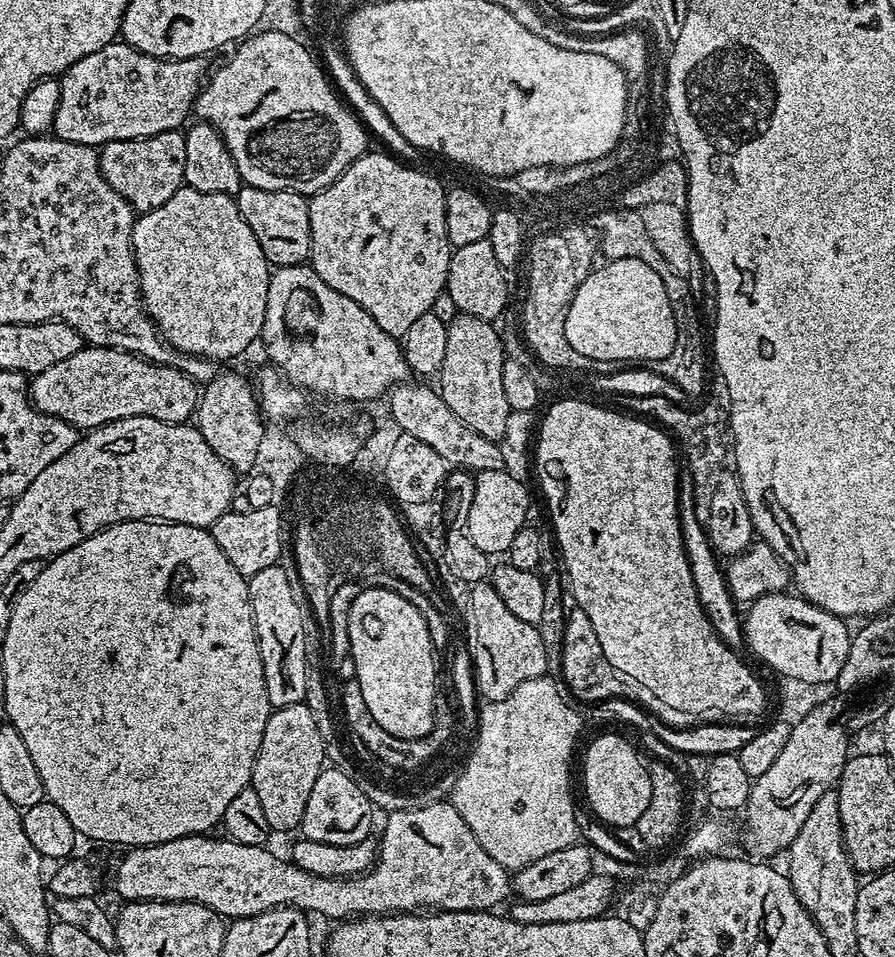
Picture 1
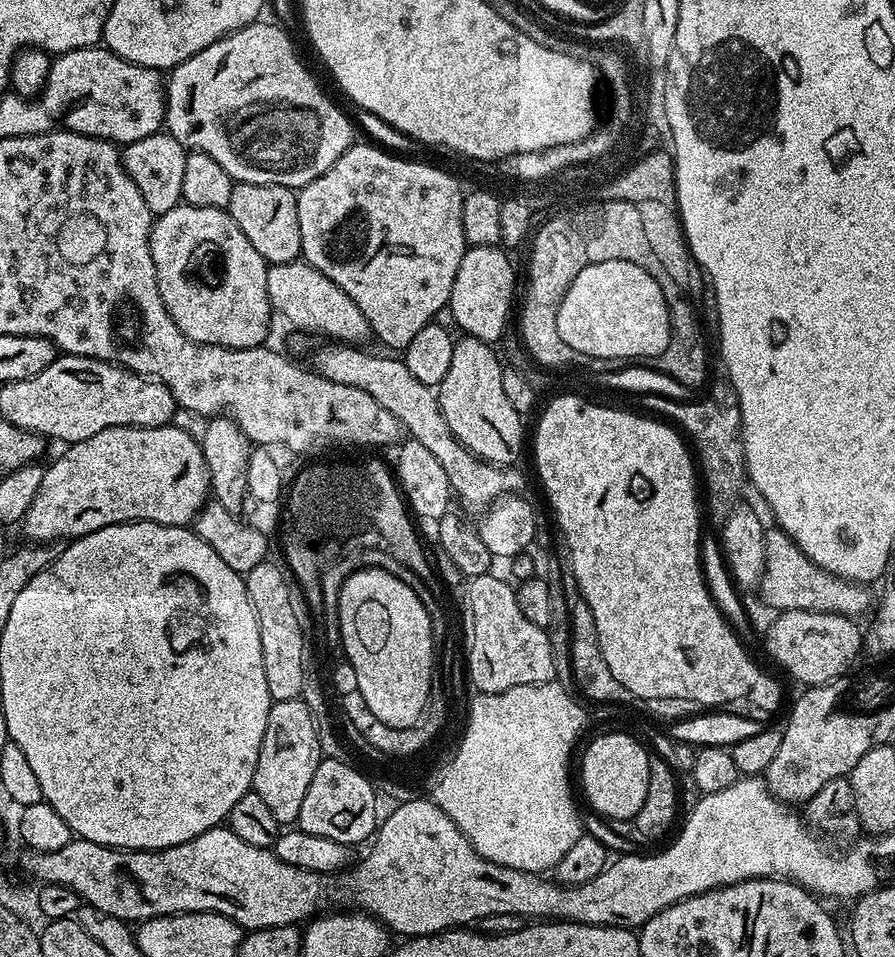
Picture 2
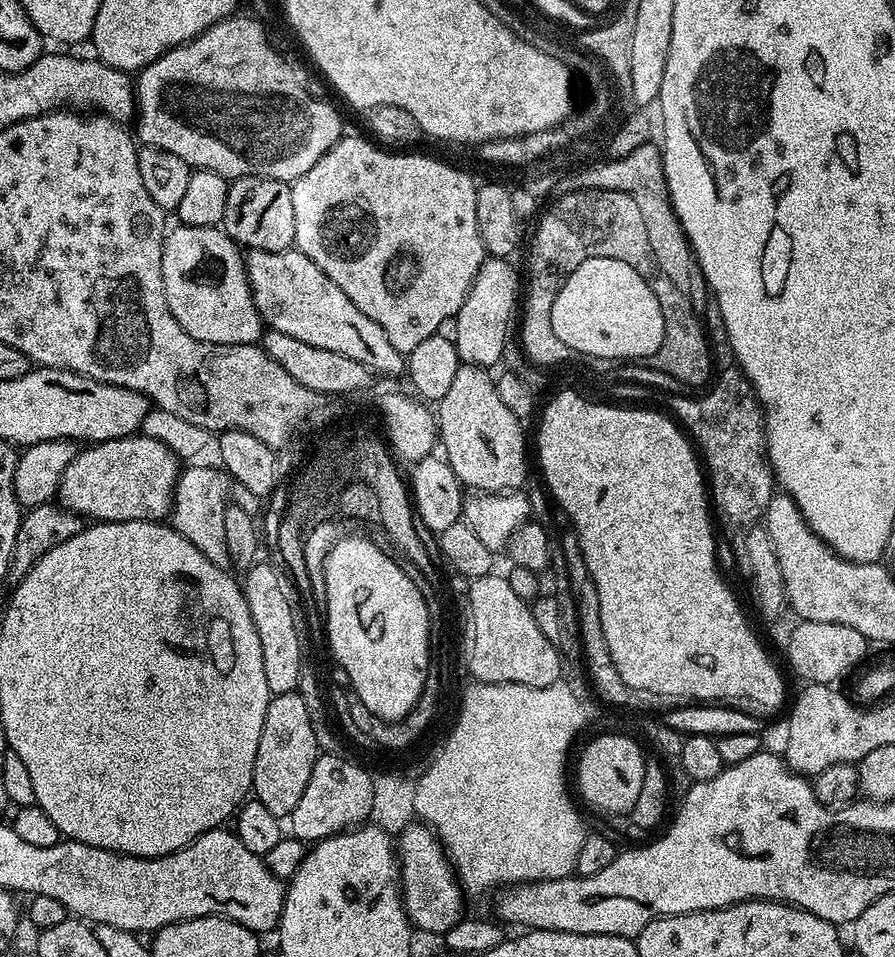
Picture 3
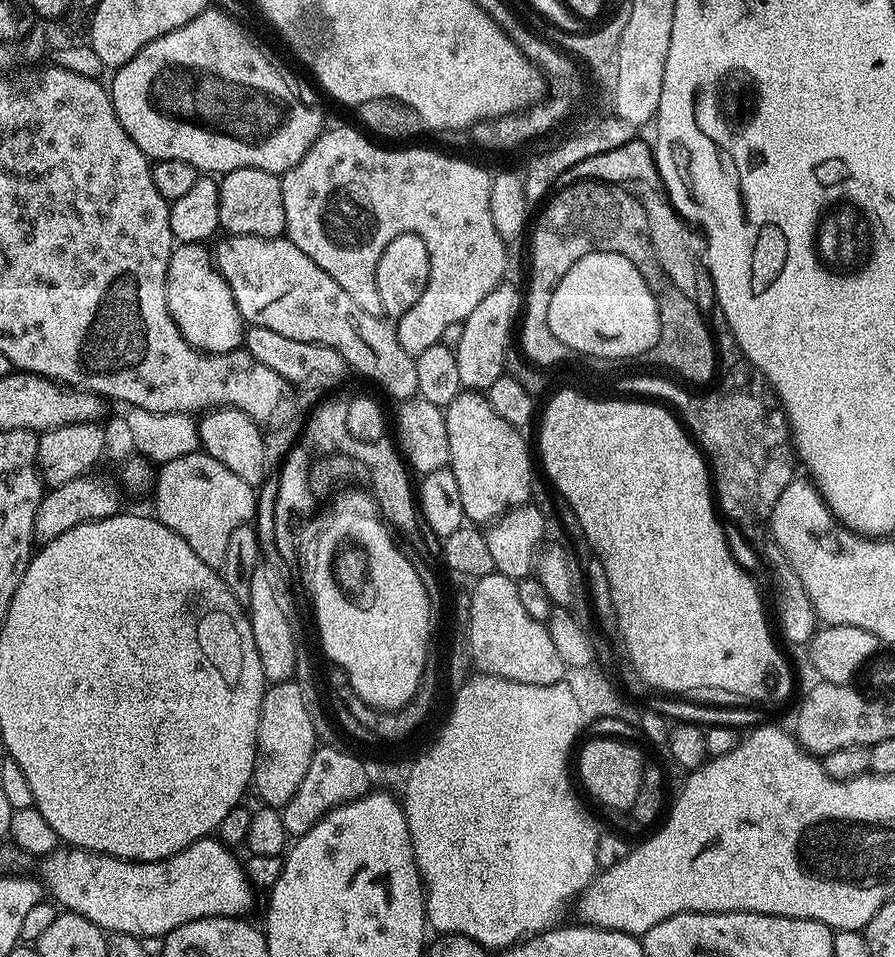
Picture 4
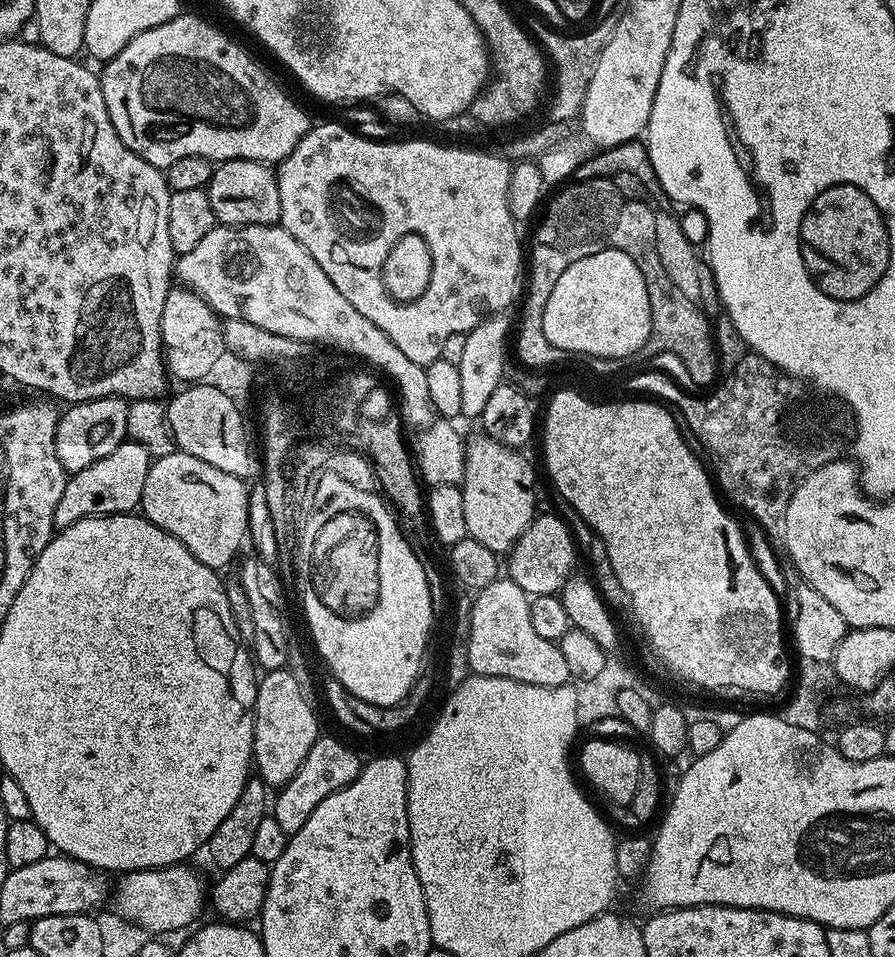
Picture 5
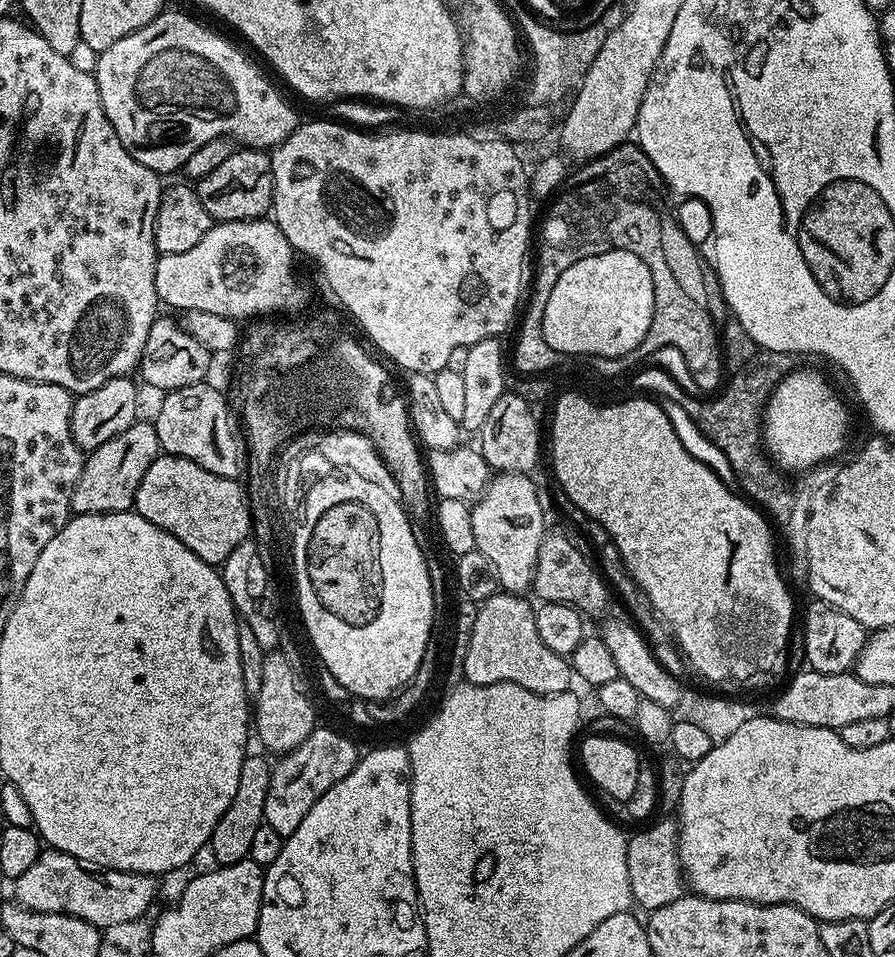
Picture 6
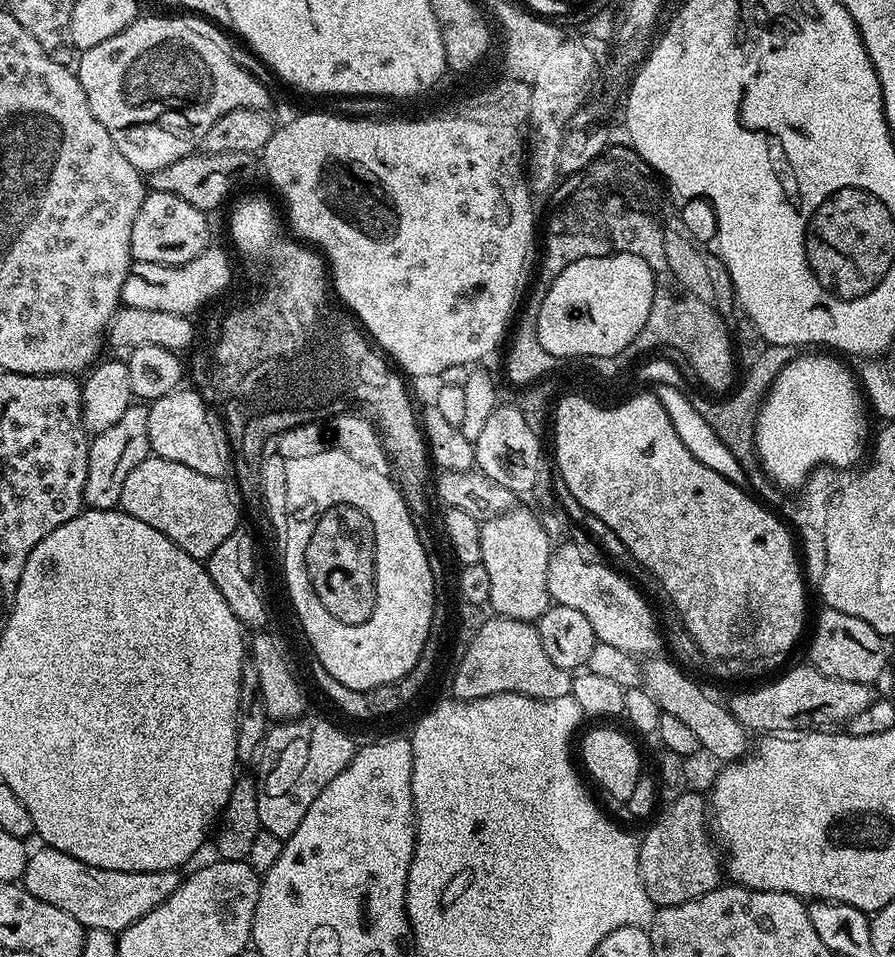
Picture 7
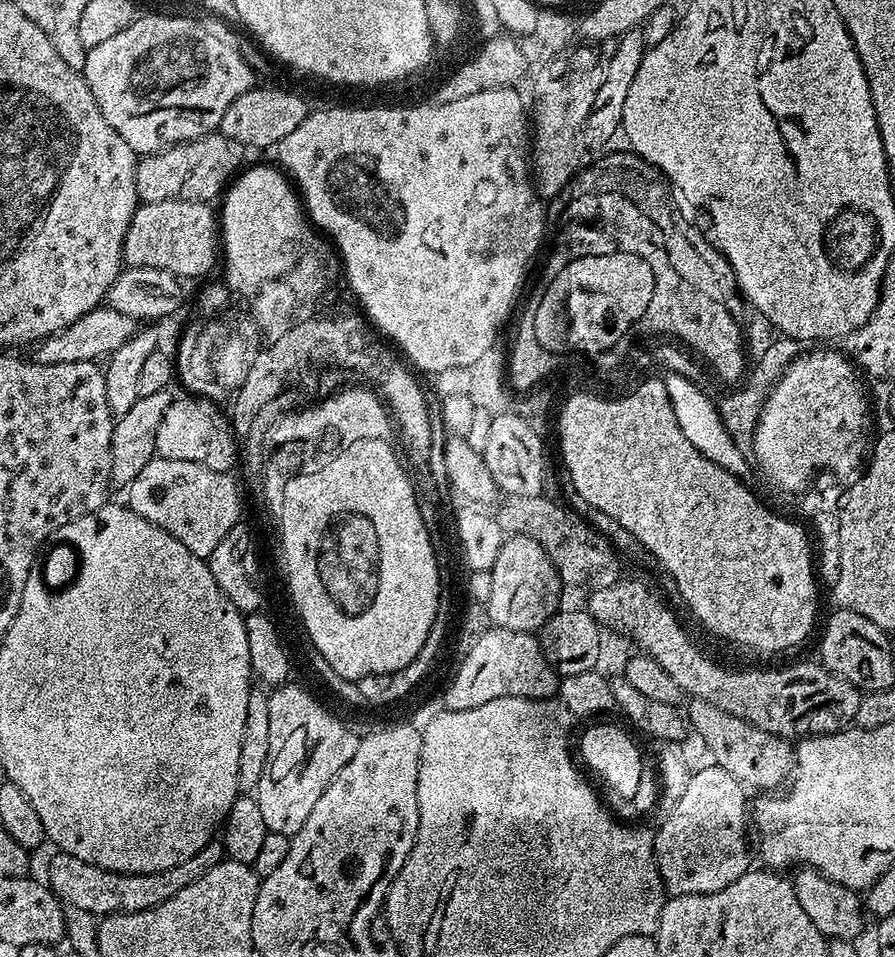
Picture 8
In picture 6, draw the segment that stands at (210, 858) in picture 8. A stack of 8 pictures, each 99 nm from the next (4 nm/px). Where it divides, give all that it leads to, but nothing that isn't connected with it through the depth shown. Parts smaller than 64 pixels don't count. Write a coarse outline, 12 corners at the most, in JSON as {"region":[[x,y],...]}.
{"region":[[41,851],[15,903],[105,930],[145,915],[157,877]]}

